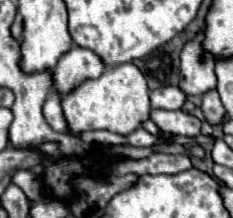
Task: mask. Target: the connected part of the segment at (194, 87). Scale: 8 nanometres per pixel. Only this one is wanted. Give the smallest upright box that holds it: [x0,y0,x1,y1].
[179,32,217,96]

